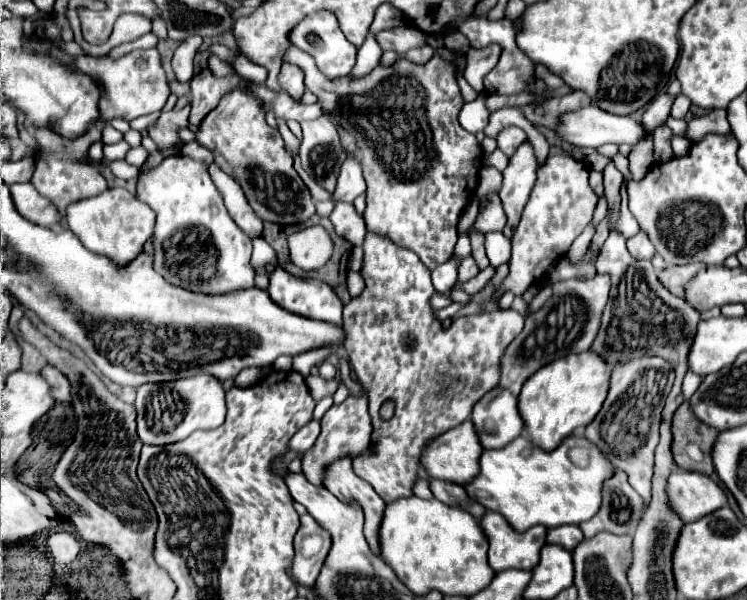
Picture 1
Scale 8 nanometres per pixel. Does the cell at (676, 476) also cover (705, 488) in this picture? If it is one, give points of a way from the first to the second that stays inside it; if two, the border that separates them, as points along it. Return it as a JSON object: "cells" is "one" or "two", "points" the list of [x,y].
{"cells":"one","points":[[691,482]]}

